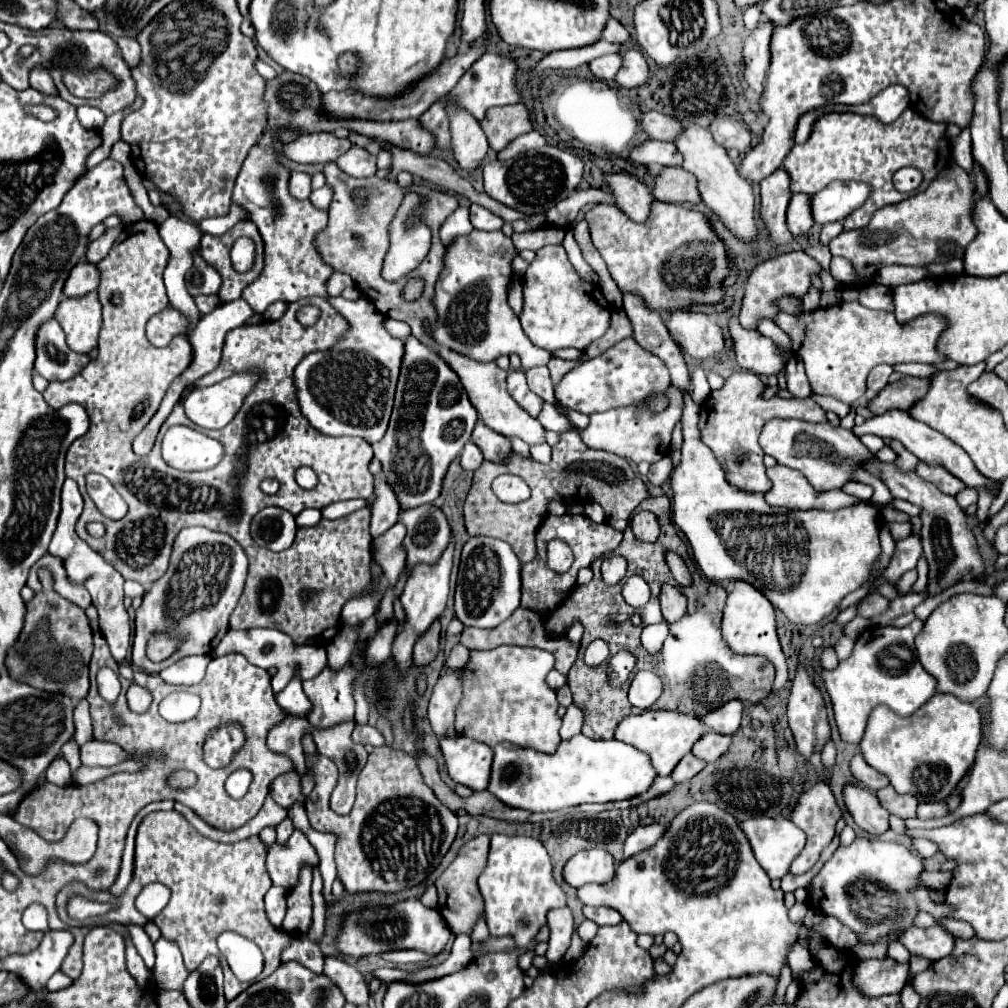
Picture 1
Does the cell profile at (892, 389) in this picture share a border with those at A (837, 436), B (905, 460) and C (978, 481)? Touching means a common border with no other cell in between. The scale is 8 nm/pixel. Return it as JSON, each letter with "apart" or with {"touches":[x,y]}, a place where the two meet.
{"A":"apart","B":"apart","C":{"touches":[891,409]}}

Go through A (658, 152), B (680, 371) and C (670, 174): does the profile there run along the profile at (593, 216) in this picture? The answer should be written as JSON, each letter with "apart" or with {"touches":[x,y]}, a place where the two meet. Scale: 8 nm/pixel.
{"A":"apart","B":{"touches":[642,301]},"C":{"touches":[670,202]}}

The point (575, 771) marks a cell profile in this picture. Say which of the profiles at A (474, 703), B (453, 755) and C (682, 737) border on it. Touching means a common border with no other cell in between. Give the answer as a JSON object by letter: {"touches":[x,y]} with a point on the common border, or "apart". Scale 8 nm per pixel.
{"A":{"touches":[528,747]},"B":{"touches":[490,768]},"C":{"touches":[639,750]}}

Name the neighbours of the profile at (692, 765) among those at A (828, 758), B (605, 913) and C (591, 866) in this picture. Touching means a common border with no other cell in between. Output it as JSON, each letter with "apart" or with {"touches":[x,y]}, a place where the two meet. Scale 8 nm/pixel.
{"A":"apart","B":"apart","C":"apart"}

